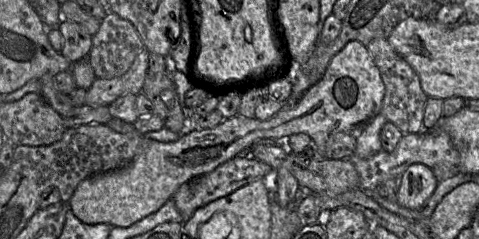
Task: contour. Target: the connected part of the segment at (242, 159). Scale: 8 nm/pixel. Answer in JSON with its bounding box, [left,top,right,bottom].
[172,153,273,220]

